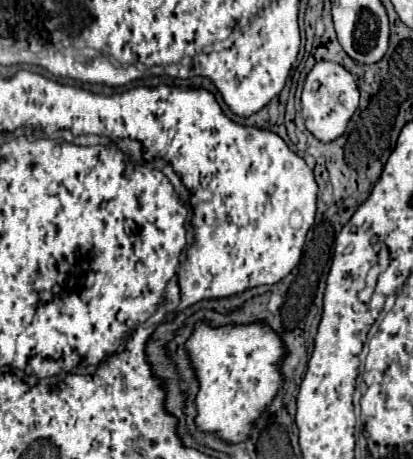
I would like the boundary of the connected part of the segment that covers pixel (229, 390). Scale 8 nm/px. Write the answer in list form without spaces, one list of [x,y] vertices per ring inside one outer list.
[[[200,323],[188,339],[186,349],[200,379],[196,397],[198,429],[214,431],[232,443],[248,439],[252,421],[266,409],[282,383],[278,373],[278,363],[284,351],[280,337],[262,323],[222,329],[212,329]]]

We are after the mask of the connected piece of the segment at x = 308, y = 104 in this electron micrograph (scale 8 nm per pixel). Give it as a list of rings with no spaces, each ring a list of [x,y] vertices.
[[[316,61],[302,87],[302,119],[306,129],[320,141],[332,141],[344,133],[348,119],[358,107],[358,87],[348,69],[332,61]]]

